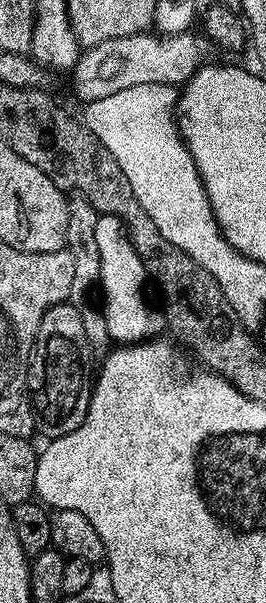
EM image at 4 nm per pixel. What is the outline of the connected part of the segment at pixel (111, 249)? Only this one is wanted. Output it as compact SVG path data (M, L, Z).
M100 215L97 222L97 247L101 253L101 307L112 341L119 346L144 343L156 335L157 312L151 309L147 301L149 281L145 266L141 266L141 258L137 258L137 250L133 250L123 231L123 224L116 216Z

